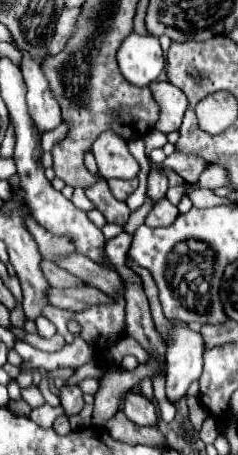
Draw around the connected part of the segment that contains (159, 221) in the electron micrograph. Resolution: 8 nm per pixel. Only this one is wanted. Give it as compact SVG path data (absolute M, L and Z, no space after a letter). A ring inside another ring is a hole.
M163 199L163 201L153 205L151 213L147 215L145 225L149 225L149 227L167 227L171 221L175 221L177 215L179 215L177 207L171 205L167 199Z

